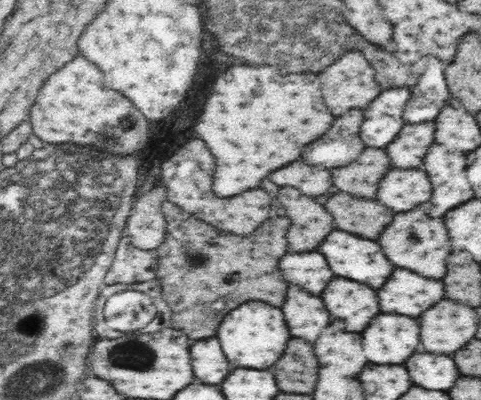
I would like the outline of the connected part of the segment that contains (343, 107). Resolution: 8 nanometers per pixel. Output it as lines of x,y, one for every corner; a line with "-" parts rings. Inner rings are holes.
345,51
329,68
325,68
323,74
319,74
319,78
325,104
335,116
341,116
351,108
367,108
381,94
381,90
375,90
375,70
359,51

